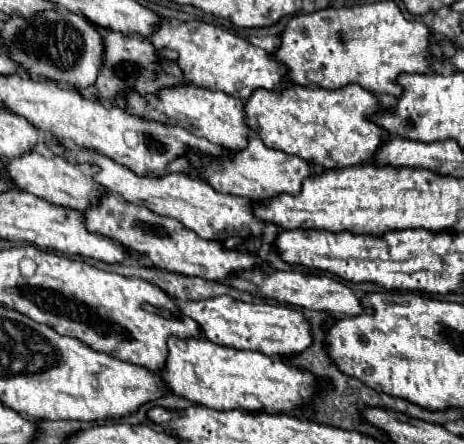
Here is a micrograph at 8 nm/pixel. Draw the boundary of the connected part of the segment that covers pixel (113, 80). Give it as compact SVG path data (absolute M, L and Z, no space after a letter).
M101 30L101 32L107 44L107 56L103 60L103 68L99 72L99 80L95 88L83 90L83 96L99 96L101 100L111 100L111 96L117 96L127 88L135 88L141 94L155 94L163 86L185 84L181 70L175 66L175 52L167 52L167 50L157 52L149 42L141 40L139 36L125 38L119 32L111 32L111 30Z

